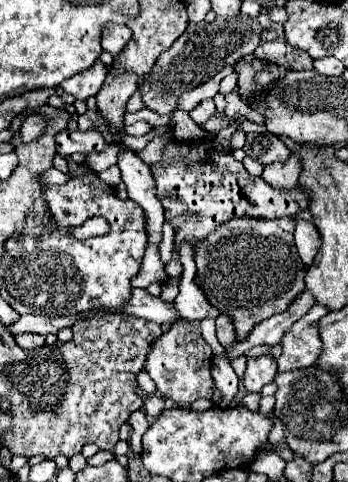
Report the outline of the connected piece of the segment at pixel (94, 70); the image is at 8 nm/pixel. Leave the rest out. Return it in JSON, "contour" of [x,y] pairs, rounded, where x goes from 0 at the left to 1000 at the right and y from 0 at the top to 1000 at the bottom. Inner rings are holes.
{"contour":[[[279,122],[267,131],[267,139],[256,139],[244,151],[221,151],[198,164],[187,164],[175,172],[181,189],[187,193],[204,193],[216,205],[250,205],[250,201],[267,201],[284,193],[302,160],[307,160],[307,139]]]}

